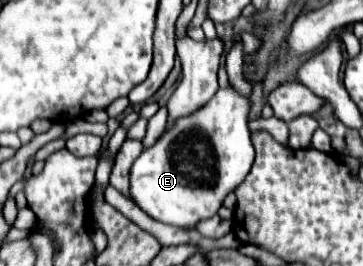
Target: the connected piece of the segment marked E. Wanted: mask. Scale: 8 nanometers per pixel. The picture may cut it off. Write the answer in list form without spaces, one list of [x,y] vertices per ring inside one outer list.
[[[220,88],[206,108],[180,118],[172,130],[164,132],[160,140],[152,148],[144,150],[132,166],[130,192],[134,202],[154,220],[176,228],[196,228],[200,220],[212,218],[220,210],[224,198],[244,182],[244,176],[248,176],[254,162],[254,148],[248,130],[248,102],[250,100],[234,88]]]

